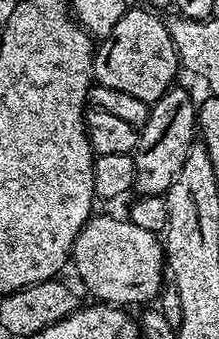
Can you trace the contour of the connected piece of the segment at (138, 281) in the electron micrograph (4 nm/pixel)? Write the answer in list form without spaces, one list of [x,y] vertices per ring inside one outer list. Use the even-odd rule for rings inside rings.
[[[104,214],[93,216],[80,230],[72,246],[71,261],[76,262],[80,282],[100,304],[132,308],[135,302],[148,304],[159,299],[166,286],[166,255],[161,239],[146,228],[138,228],[130,220],[111,218]]]

